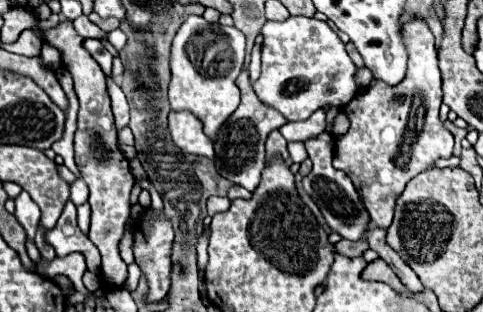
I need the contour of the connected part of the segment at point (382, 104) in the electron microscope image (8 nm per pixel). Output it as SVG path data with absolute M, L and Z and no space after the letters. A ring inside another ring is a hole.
M414 19L404 23L402 29L402 39L408 51L408 71L406 77L398 83L398 85L386 85L380 79L372 79L370 87L362 89L360 93L356 93L356 97L344 107L346 117L350 119L350 129L344 135L338 135L334 141L334 167L346 171L346 175L352 179L364 207L370 213L372 225L388 229L388 225L392 223L394 217L394 207L396 207L396 199L402 195L406 183L418 175L420 171L426 171L430 167L434 167L434 163L438 159L448 159L452 157L452 147L454 147L454 137L452 133L444 127L438 111L442 105L442 79L440 79L440 69L438 69L438 59L436 59L436 49L434 49L434 35L430 33L428 25L424 19ZM410 113L412 113L412 129L416 133L414 141L412 141L412 151L410 151L410 161L406 167L398 167L396 165L396 155L400 151L400 145L404 141L404 133L408 129L408 121L410 121Z

